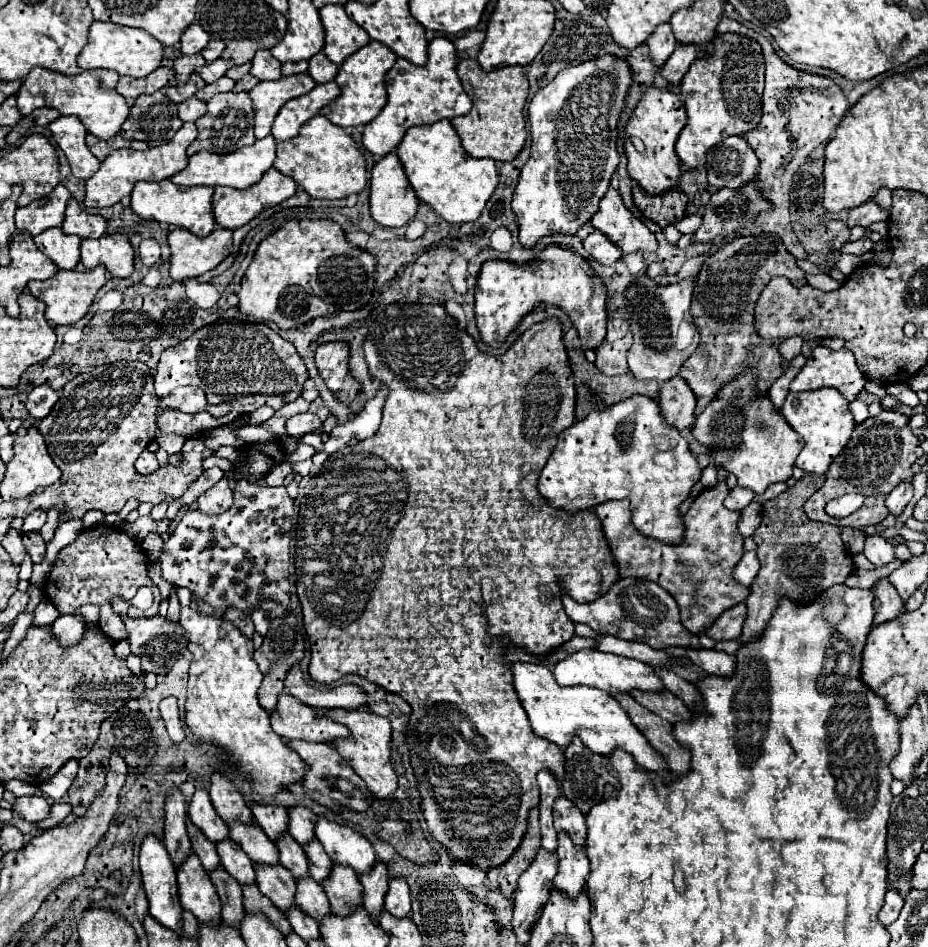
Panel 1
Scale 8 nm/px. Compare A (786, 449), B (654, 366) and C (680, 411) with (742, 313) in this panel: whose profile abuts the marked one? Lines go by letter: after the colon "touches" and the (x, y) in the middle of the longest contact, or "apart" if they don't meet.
A: touches (730, 380)
B: touches (692, 352)
C: touches (691, 390)

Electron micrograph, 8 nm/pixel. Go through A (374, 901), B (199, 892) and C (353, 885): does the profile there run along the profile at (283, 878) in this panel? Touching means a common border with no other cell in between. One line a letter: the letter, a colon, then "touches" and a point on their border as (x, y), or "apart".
A: apart
B: apart
C: apart

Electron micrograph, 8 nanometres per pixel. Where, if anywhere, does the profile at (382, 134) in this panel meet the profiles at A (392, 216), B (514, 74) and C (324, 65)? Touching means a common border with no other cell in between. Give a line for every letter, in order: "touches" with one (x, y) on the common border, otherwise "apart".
A: touches (386, 154)
B: touches (463, 90)
C: apart

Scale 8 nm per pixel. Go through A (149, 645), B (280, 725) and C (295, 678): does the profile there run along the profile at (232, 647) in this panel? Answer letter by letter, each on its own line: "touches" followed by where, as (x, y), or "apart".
A: touches (186, 635)
B: touches (273, 729)
C: apart

